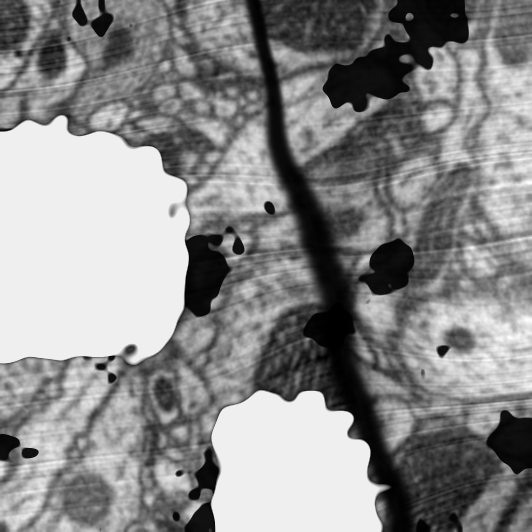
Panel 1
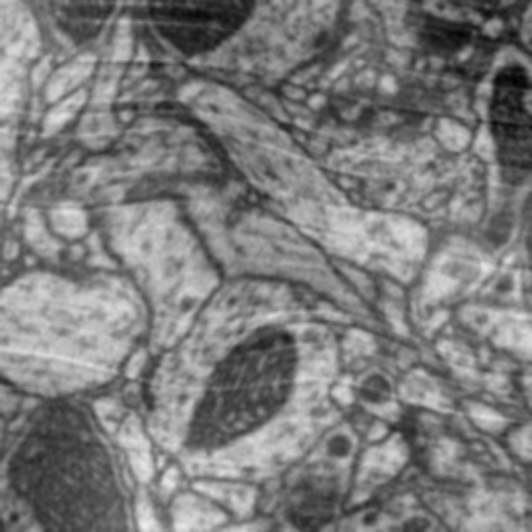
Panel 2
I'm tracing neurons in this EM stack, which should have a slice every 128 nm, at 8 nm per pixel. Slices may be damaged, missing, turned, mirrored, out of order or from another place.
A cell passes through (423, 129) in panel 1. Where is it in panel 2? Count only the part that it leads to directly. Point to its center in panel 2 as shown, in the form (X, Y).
(58, 119)

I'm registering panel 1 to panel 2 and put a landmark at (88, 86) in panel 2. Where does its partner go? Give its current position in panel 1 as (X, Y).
(433, 91)

